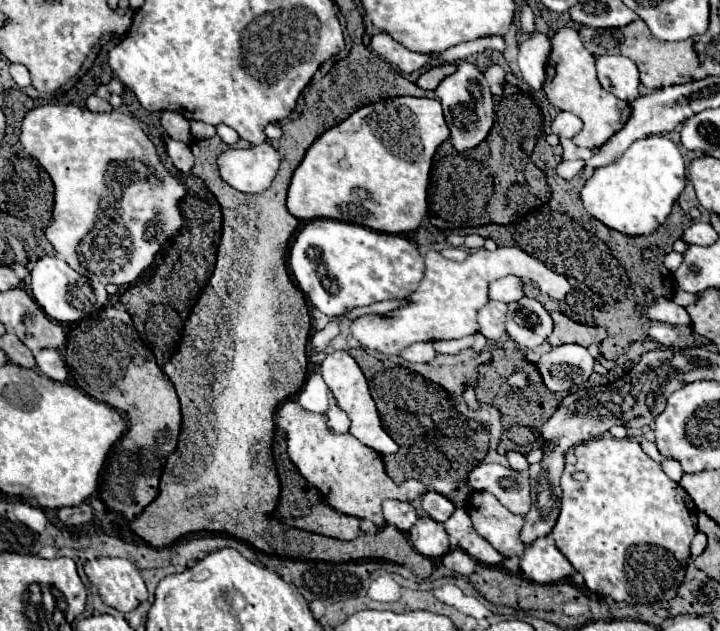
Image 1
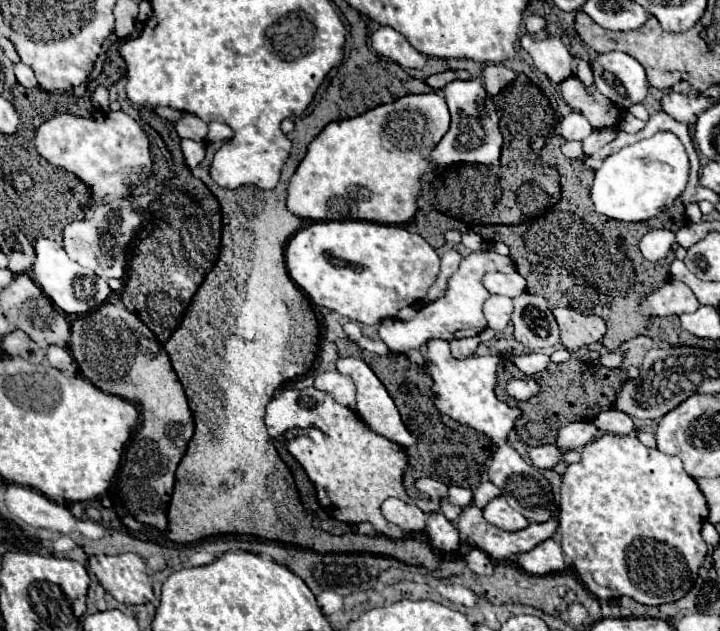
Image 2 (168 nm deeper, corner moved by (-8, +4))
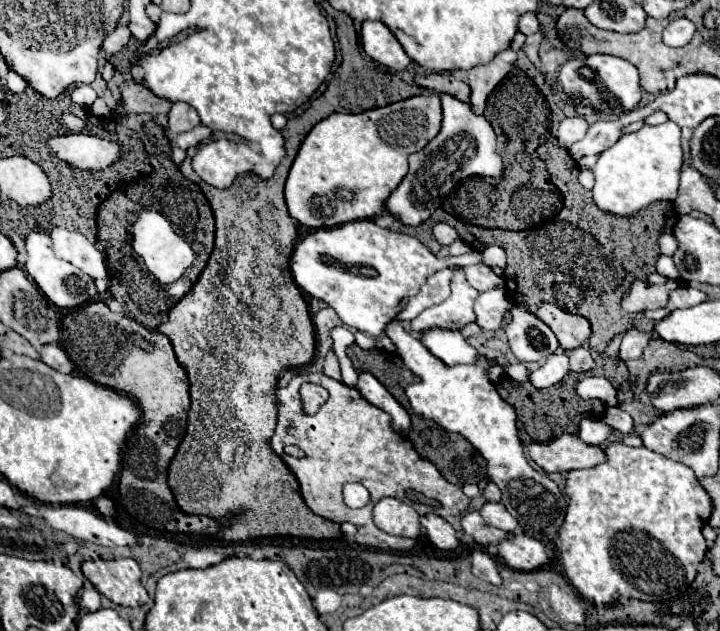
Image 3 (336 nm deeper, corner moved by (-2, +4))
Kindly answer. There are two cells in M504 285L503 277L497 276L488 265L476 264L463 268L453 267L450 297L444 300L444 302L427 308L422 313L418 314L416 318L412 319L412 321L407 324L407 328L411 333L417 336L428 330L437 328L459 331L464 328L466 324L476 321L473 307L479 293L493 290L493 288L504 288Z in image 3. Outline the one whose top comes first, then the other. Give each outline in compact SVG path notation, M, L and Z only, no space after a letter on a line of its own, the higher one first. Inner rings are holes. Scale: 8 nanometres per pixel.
M469 265L464 267L464 273L469 285L472 285L479 293L504 288L503 277L497 276L488 265Z
M453 267L450 287L450 297L427 308L407 324L411 333L419 336L437 328L459 331L466 324L476 321L473 307L479 292L469 285L464 267Z

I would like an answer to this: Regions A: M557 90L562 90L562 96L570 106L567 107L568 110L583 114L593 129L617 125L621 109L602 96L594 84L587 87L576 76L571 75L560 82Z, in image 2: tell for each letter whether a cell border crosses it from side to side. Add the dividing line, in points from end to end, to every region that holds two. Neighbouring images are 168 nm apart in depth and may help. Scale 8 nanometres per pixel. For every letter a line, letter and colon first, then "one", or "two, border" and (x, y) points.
A: one

